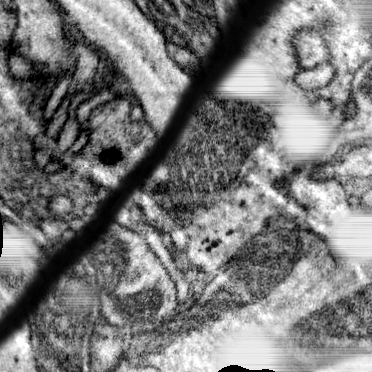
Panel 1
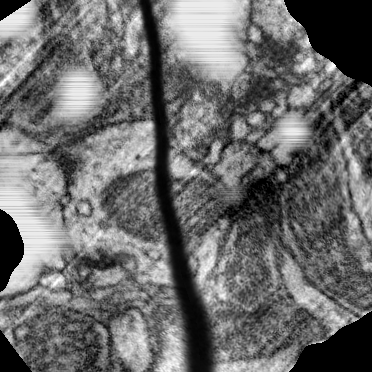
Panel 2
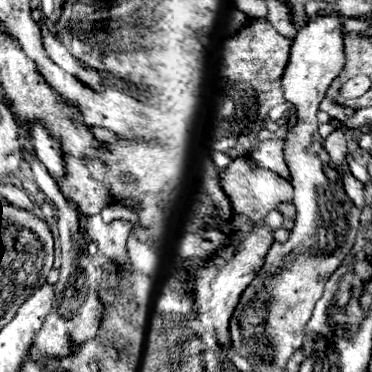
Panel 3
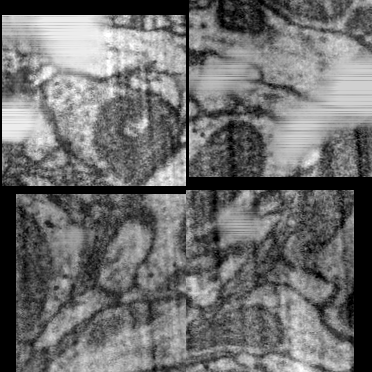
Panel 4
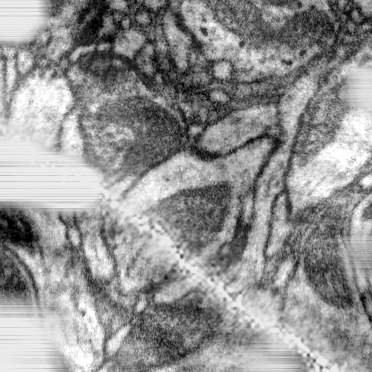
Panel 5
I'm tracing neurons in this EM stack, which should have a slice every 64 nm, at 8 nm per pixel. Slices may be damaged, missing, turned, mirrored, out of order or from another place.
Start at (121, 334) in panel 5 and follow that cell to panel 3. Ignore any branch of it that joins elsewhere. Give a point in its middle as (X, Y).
(245, 366)

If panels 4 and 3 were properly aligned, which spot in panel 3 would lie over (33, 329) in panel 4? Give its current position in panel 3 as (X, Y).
(63, 37)

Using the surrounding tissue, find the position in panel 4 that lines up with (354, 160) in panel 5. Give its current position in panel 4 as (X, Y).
(169, 353)

